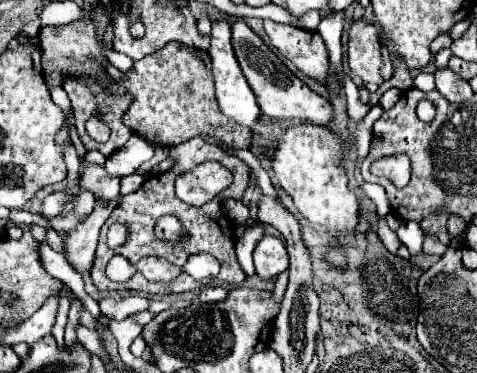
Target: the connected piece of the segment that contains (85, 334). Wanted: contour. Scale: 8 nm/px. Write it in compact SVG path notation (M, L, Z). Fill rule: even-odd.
M80 325L80 329L78 329L78 337L80 337L80 341L84 343L84 347L86 347L88 351L100 355L100 349L102 349L102 347L100 347L100 341L98 341L98 335L96 335L96 333L92 333L90 329L86 329L86 327Z

